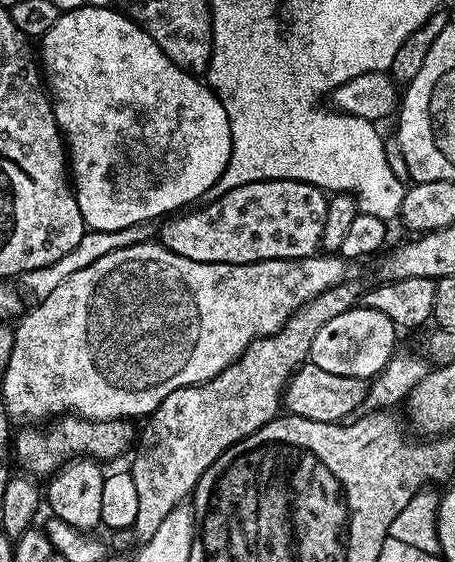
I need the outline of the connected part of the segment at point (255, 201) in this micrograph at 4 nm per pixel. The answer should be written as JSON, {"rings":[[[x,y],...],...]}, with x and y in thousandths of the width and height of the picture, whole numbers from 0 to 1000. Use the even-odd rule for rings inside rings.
{"rings":[[[545,319],[525,326],[534,327],[486,343],[475,356],[457,354],[444,367],[378,383],[349,413],[358,440],[380,445],[380,452],[398,452],[398,459],[462,470],[642,463],[690,456],[703,447],[721,343],[659,320]]]}

